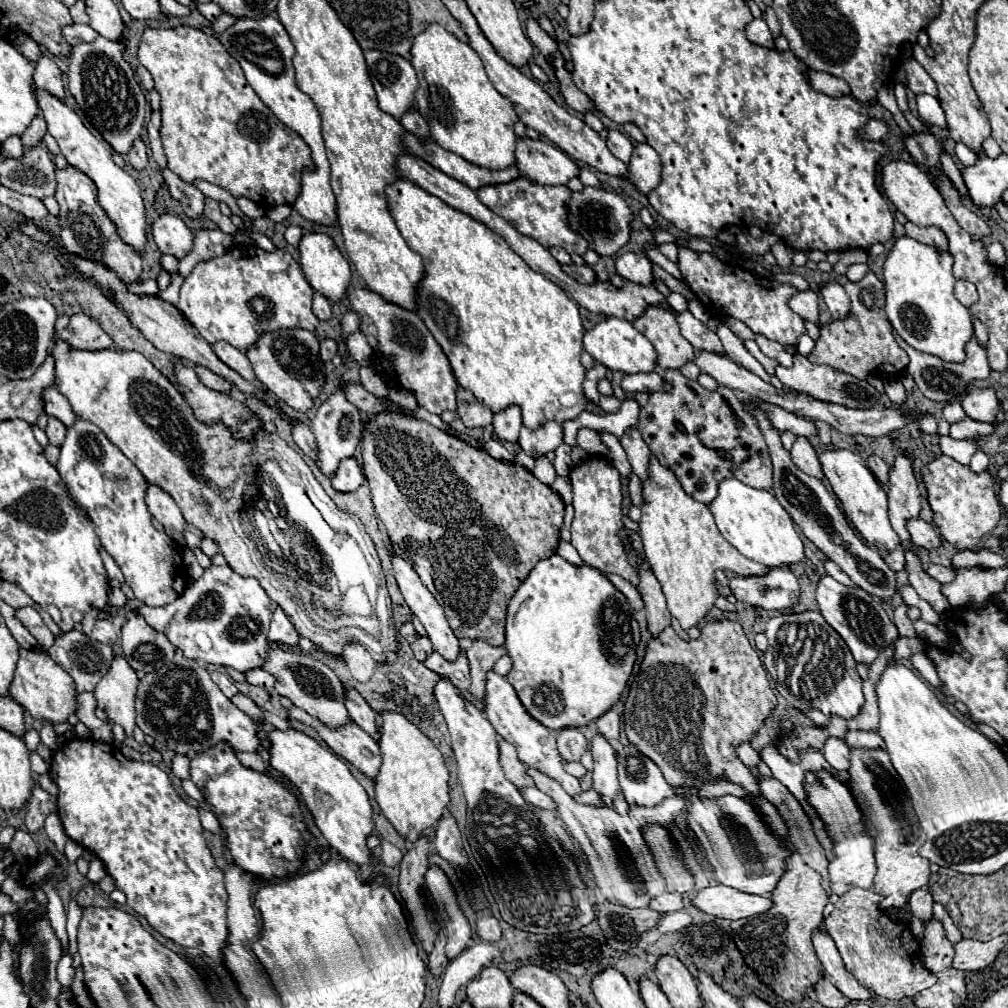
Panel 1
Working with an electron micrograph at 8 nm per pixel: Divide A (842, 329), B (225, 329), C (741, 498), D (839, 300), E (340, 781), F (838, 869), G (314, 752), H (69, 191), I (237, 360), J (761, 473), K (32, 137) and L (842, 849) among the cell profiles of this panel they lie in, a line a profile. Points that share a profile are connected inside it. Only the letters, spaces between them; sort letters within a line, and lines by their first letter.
A
B
C
D
E G
F L
H
I
J
K

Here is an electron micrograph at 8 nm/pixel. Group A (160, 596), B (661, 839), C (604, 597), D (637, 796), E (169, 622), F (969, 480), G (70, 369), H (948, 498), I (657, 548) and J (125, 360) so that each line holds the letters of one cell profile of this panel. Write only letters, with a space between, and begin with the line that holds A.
A
B
C
D
E
F H
G J
I

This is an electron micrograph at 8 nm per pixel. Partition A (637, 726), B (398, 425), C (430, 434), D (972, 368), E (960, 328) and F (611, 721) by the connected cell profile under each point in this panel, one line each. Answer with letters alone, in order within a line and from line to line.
A
B C
D
E
F

